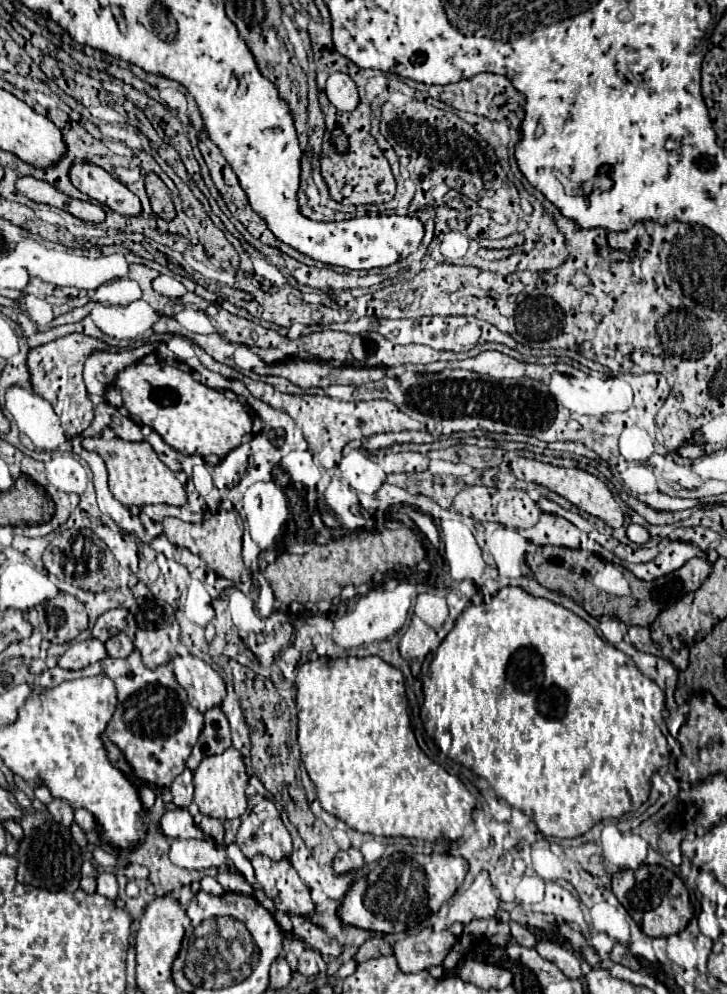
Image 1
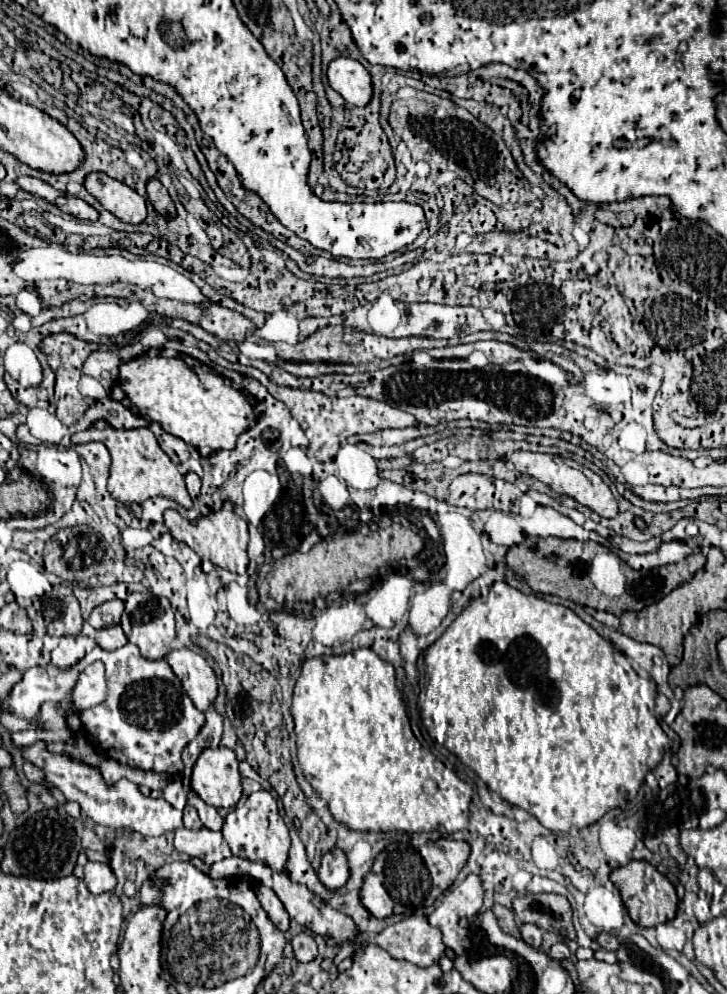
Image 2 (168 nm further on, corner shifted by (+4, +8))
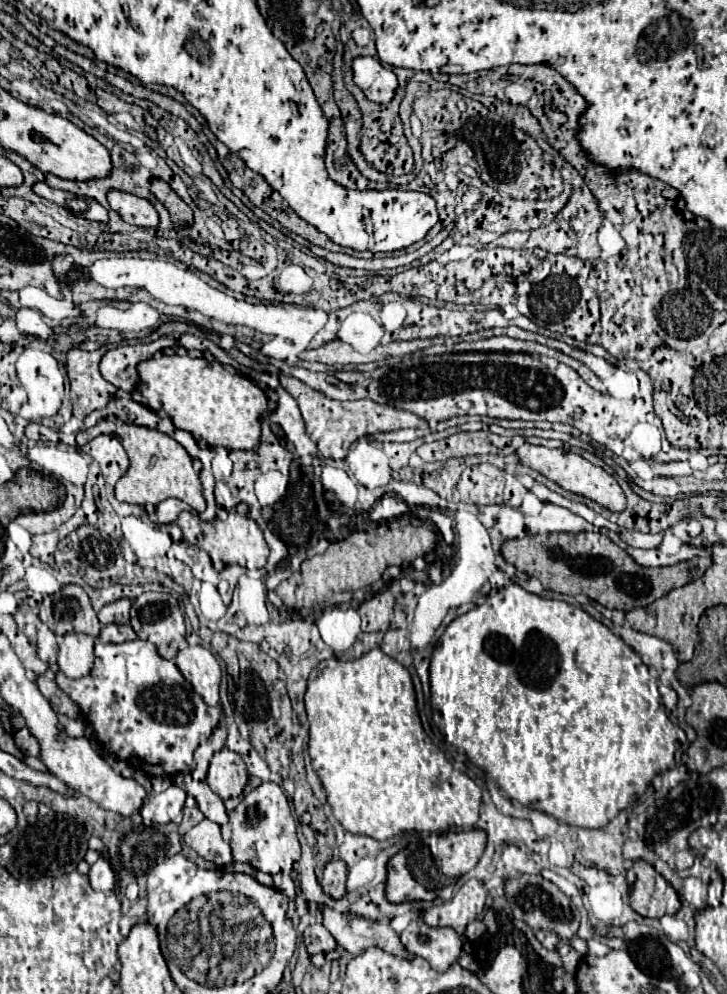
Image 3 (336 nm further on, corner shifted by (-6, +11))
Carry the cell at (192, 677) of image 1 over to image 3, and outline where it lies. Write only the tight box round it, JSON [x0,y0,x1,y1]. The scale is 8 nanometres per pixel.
[175,645,221,705]

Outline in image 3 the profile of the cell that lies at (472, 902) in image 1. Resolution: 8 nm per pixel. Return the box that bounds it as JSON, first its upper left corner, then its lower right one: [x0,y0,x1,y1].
[423,879,487,935]

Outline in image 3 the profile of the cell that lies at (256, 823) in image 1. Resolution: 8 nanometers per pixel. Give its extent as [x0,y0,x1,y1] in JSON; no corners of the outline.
[223,783,301,873]

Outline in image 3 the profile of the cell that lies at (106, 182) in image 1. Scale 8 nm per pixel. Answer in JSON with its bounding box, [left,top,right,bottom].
[107,189,159,227]

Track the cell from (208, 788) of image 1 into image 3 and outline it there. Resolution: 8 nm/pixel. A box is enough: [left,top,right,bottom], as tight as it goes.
[207,747,249,799]

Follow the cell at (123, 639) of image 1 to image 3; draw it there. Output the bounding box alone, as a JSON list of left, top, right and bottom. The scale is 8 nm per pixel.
[99,623,137,643]

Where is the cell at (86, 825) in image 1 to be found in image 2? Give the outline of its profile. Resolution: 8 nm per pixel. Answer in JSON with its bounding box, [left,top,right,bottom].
[21,742,183,836]

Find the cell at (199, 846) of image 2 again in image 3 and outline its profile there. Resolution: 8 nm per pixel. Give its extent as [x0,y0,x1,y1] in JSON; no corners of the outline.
[185,819,233,867]

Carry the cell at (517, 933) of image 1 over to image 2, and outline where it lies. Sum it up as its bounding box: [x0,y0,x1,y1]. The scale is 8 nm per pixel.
[521,924,541,948]

